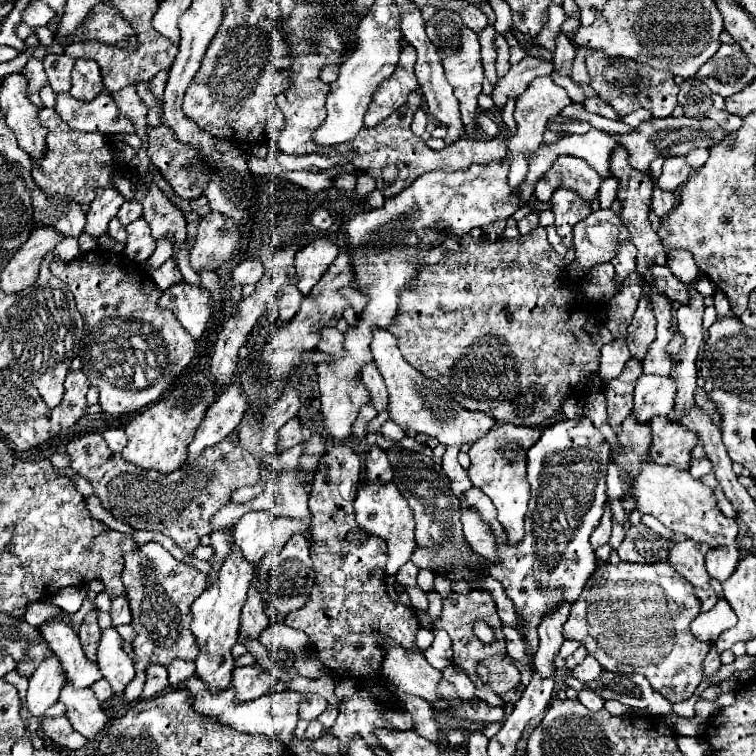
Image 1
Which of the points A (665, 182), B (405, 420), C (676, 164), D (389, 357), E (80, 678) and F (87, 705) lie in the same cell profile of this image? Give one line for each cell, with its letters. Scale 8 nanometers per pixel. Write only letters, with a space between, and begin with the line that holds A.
A C
B D
E
F

